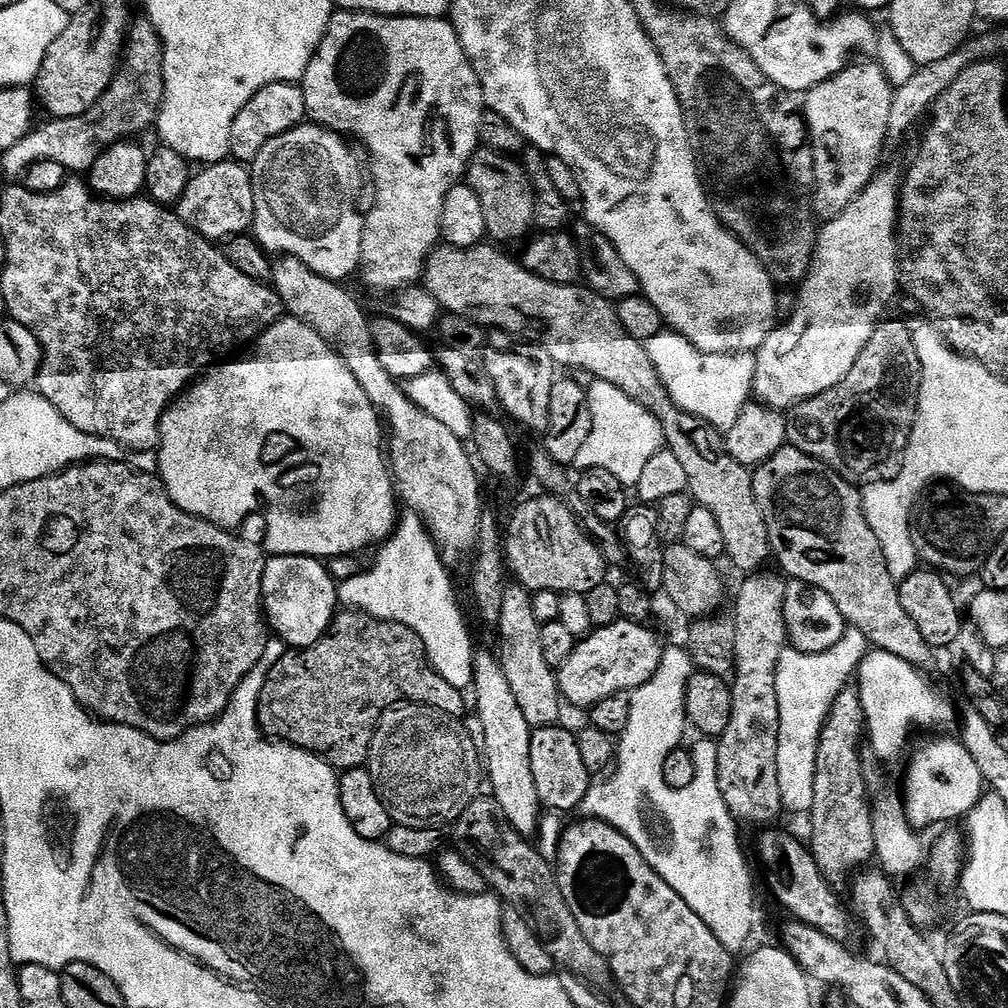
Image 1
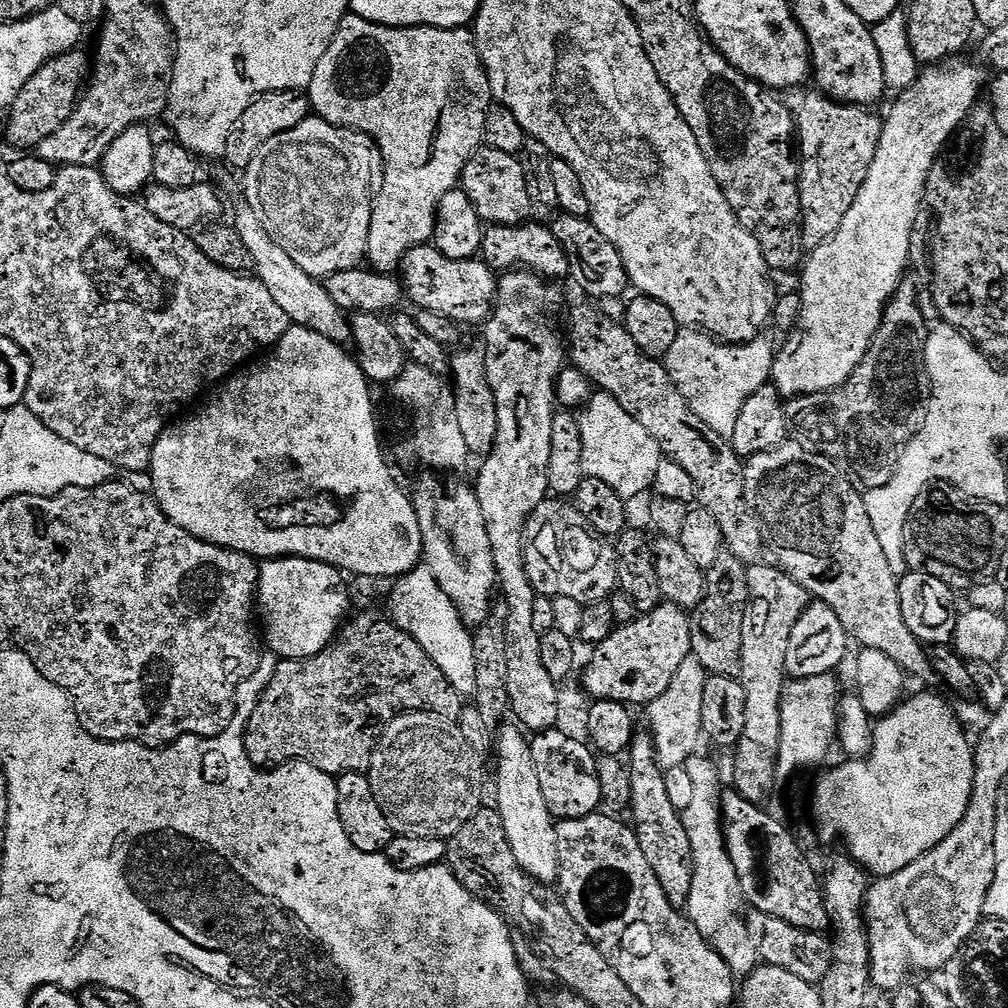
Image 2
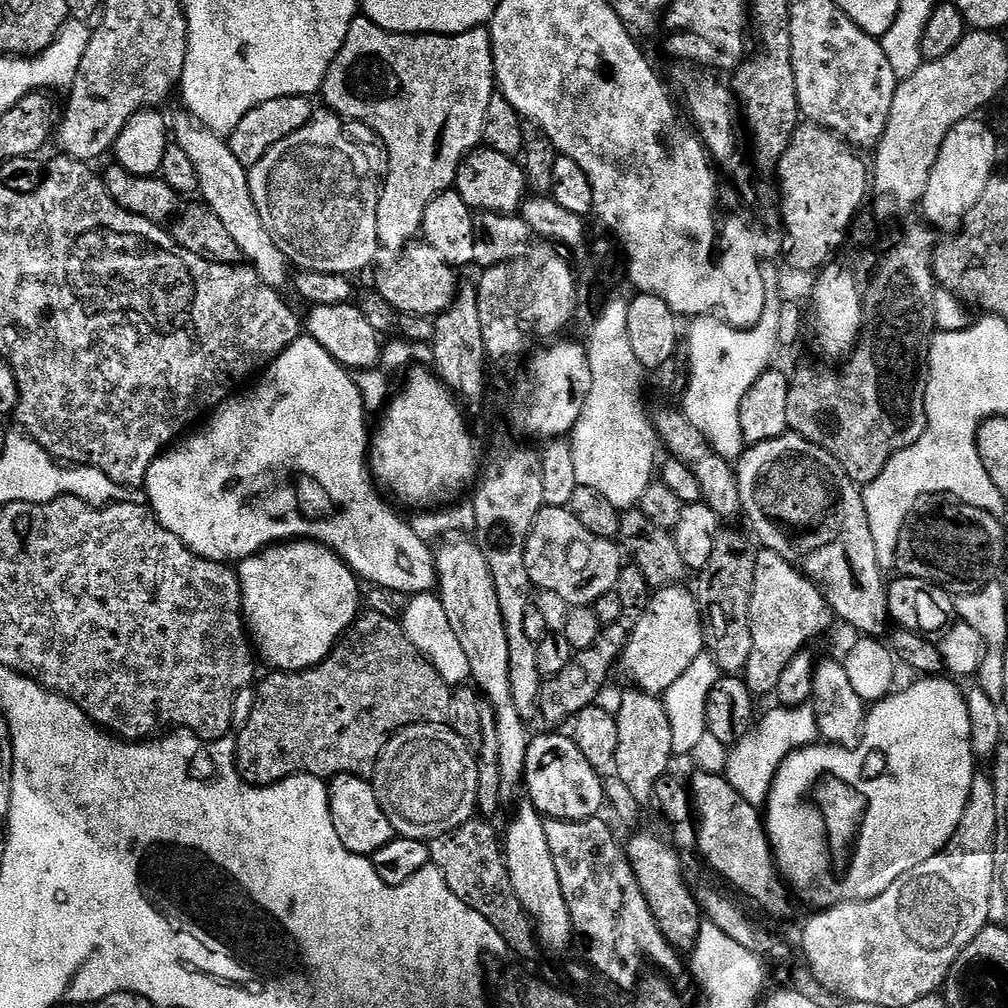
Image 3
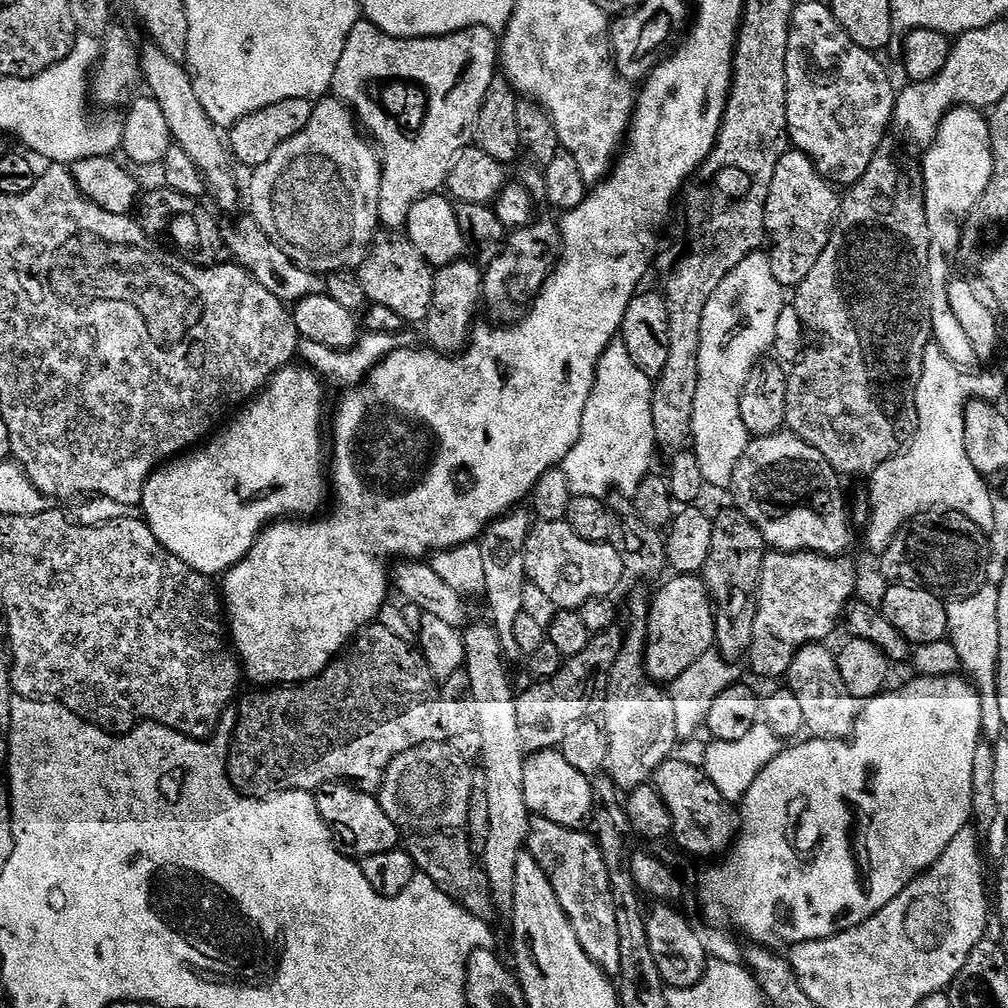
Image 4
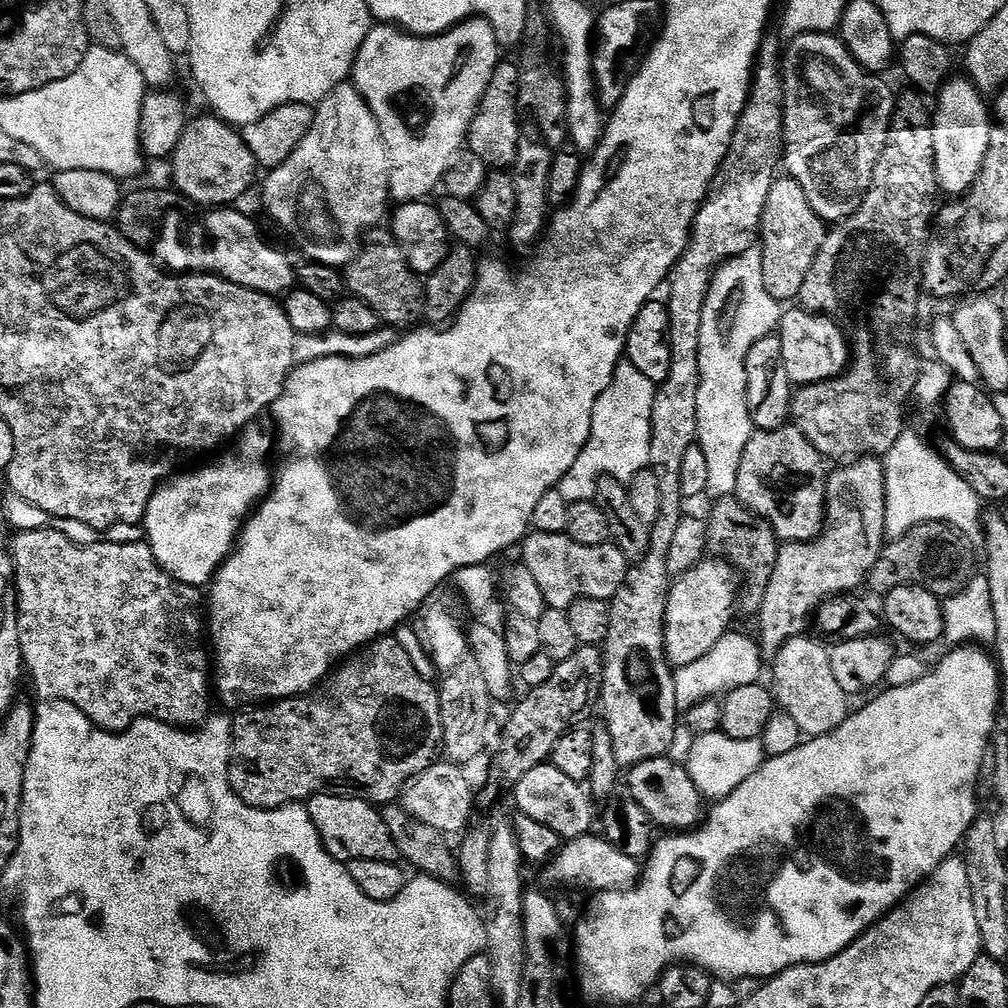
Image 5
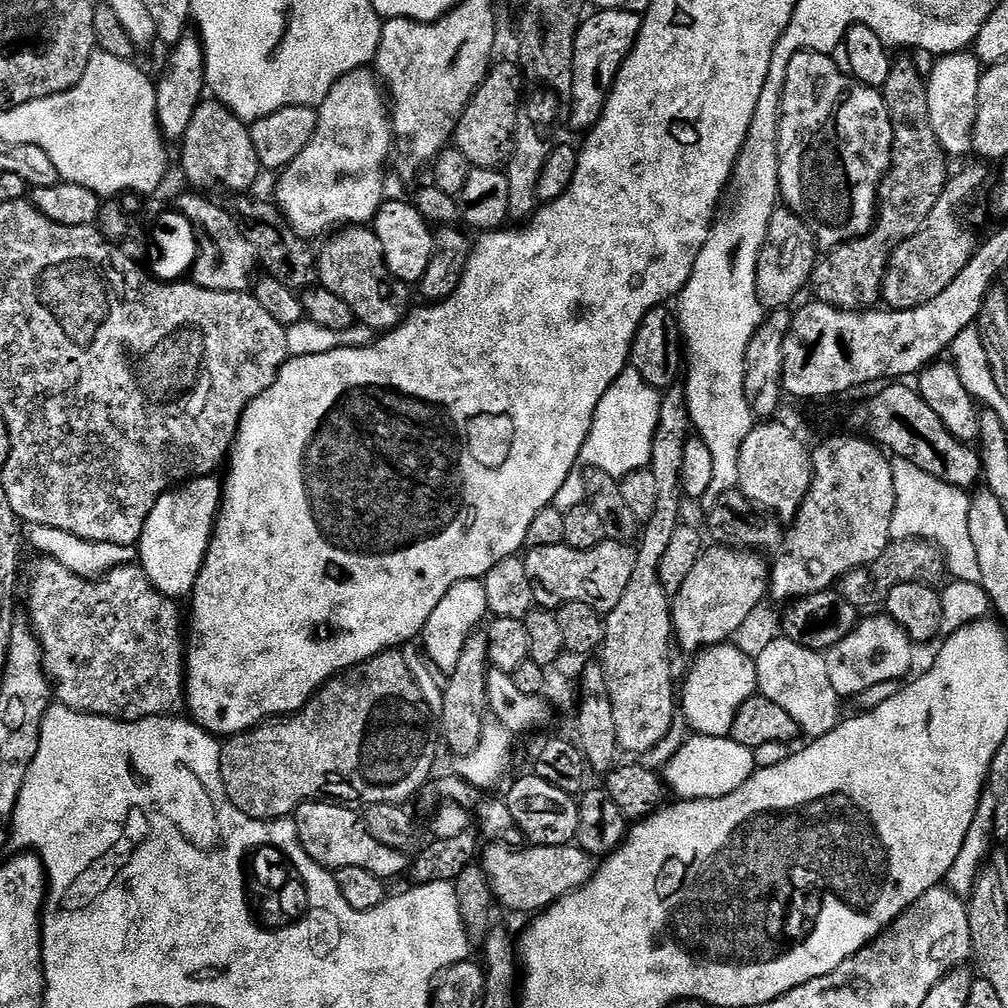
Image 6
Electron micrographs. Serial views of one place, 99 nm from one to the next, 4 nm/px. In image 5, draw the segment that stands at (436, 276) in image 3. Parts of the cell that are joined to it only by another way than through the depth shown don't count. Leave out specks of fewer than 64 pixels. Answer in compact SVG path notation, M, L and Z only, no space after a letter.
M377 226L363 237L356 255L342 273L347 291L373 308L380 315L381 325L408 330L417 323L424 302L424 285L421 277L410 270L387 227Z

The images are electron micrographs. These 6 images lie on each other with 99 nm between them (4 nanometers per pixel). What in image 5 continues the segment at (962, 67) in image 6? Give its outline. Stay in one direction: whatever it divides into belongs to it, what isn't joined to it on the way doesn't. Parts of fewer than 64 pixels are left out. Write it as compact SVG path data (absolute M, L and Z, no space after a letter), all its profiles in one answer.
M964 76L946 80L936 99L938 104L934 106L930 123L937 187L948 196L961 196L975 182L989 148L990 112L980 90Z

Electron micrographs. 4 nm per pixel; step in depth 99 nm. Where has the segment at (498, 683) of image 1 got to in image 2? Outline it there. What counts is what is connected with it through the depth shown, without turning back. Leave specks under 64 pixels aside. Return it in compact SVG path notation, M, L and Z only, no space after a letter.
M505 723L499 729L500 737L496 740L494 807L500 813L510 850L514 852L514 858L520 869L527 876L531 876L536 883L552 886L557 883L560 875L554 817L552 811L546 806L546 798L542 798L542 788L538 786L538 774L534 774L529 737L515 723L512 724Z

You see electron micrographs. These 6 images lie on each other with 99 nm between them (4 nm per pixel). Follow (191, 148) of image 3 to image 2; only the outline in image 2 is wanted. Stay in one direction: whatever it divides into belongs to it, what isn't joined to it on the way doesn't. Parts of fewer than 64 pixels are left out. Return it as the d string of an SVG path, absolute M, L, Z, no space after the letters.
M246 202L241 203L241 208L236 212L234 231L240 235L242 242L246 242L246 250L250 250L255 279L262 281L266 290L270 290L274 302L278 302L278 306L286 310L288 319L293 325L312 328L341 346L349 343L349 317L336 305L334 298L330 298L323 283L317 277L306 274L306 270L302 270L302 266L294 262L290 253L282 250L282 246L278 246L278 242L274 242L274 238L266 234L254 210Z

